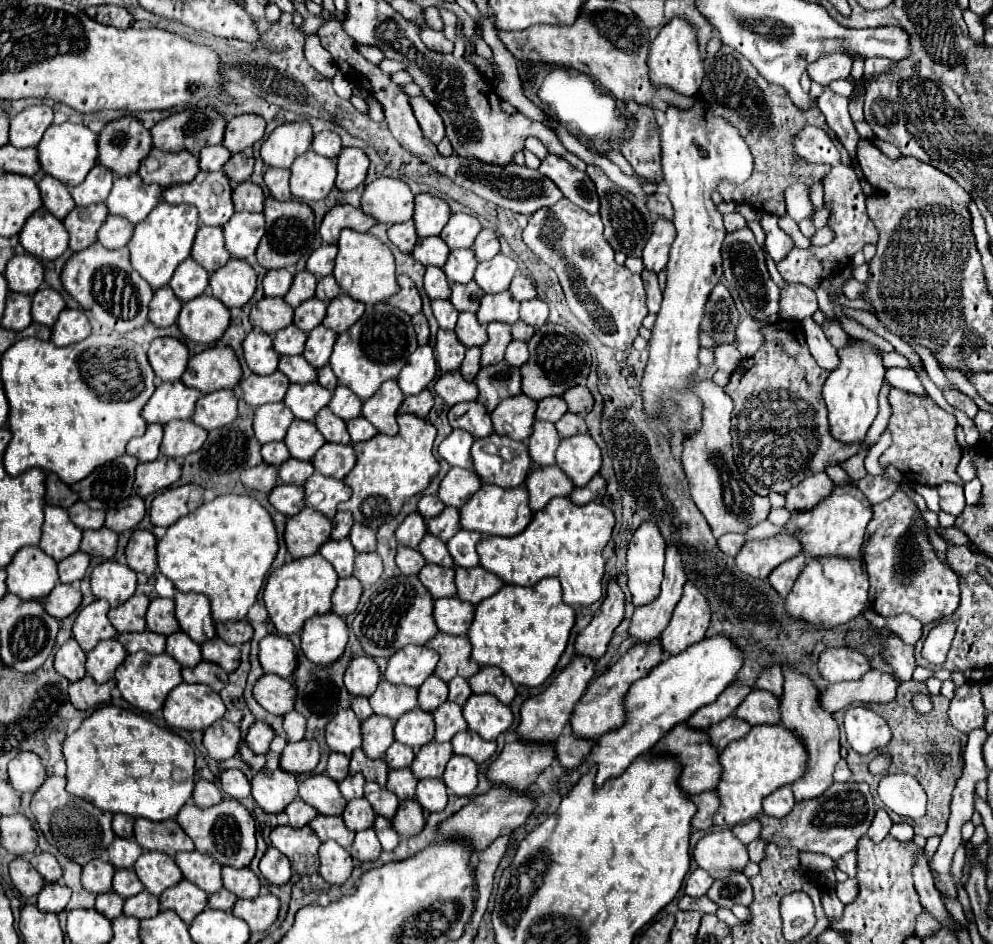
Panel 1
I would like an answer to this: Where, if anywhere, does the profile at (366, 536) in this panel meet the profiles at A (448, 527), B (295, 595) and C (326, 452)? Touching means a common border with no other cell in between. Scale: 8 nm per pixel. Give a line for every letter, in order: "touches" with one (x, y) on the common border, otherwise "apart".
A: apart
B: apart
C: apart

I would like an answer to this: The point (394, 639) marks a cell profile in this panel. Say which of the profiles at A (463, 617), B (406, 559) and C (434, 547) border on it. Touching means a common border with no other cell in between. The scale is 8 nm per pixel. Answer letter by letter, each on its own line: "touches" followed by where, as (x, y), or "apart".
A: touches (433, 617)
B: touches (407, 574)
C: apart

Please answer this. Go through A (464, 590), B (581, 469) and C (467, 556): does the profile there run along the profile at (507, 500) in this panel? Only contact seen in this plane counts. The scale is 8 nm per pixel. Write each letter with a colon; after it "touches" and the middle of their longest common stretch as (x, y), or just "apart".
A: apart
B: apart
C: touches (473, 530)

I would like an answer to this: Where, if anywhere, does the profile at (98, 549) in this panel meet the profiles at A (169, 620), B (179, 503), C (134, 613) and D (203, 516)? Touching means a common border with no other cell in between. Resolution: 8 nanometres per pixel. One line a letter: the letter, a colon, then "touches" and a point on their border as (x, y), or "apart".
A: apart
B: apart
C: apart
D: apart

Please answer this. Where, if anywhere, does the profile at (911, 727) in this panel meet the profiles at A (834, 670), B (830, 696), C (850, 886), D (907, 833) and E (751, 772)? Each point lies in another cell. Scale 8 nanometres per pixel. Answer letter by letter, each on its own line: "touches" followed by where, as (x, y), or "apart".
A: apart
B: touches (887, 702)
C: apart
D: touches (911, 826)
E: apart

